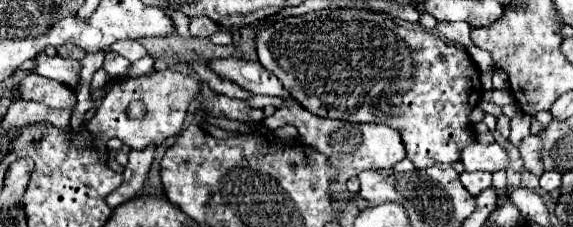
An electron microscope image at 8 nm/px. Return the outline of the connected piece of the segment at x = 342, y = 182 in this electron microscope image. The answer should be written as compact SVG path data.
M286 99L282 101L282 107L272 115L264 119L264 125L268 129L276 129L282 127L282 123L294 125L298 129L300 135L300 143L308 145L314 151L320 151L322 155L328 157L328 161L340 169L340 175L334 179L332 183L332 199L336 199L336 211L344 211L346 201L350 195L350 191L346 189L346 181L354 175L358 175L366 169L382 170L392 169L398 161L402 161L406 157L406 149L402 145L400 133L394 131L388 125L376 125L376 123L364 123L364 125L356 125L356 123L348 123L348 121L332 121L332 119L324 119L318 115L312 115L310 111L306 111L298 101L294 99Z

